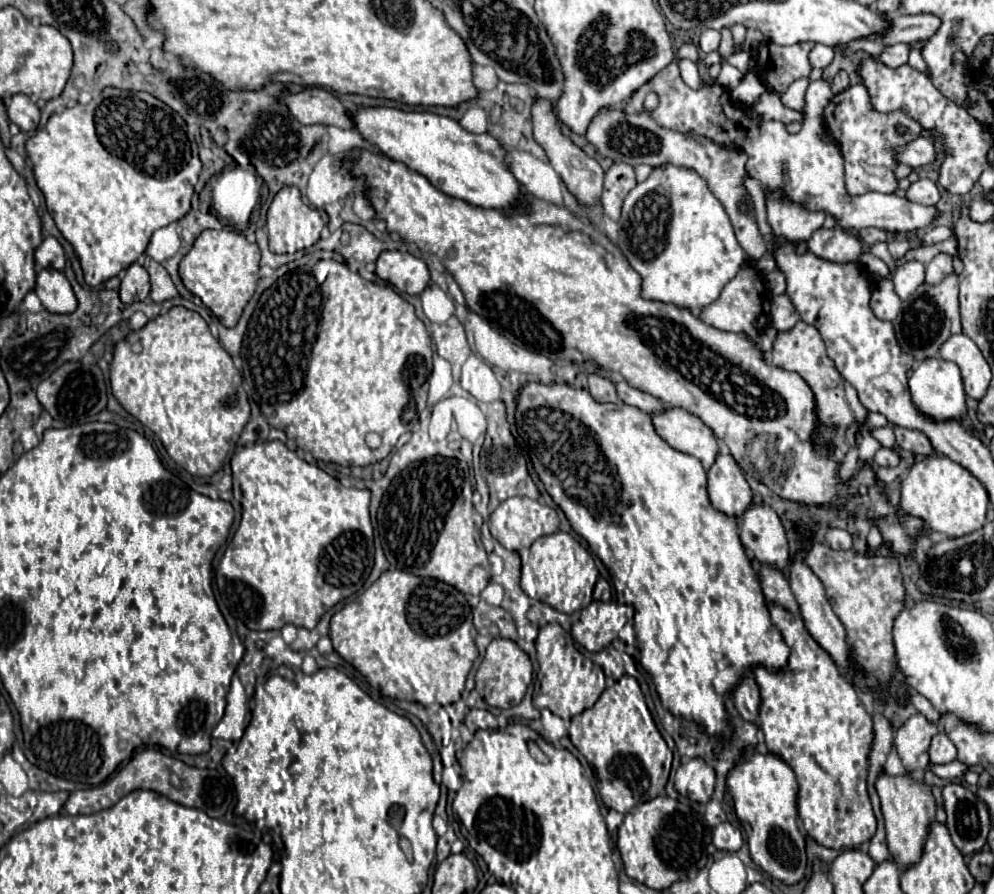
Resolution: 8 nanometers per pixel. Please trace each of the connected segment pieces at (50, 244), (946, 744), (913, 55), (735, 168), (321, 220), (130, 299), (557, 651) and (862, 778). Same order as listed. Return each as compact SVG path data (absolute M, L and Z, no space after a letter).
M45 237L43 243L35 249L35 263L45 269L57 269L57 271L65 267L65 253L55 237Z
M939 733L931 741L929 757L931 757L931 763L951 763L957 759L957 747L949 741L945 733Z
M911 51L909 53L909 65L913 67L913 69L917 69L917 71L921 71L921 73L925 73L925 75L929 75L929 69L927 69L927 63L923 61L923 55L921 55L921 51Z
M603 107L593 117L585 139L589 145L593 145L597 149L597 153L601 157L607 157L611 161L623 161L627 165L647 163L651 167L673 163L673 165L689 167L689 169L697 171L709 183L709 189L713 191L713 195L725 207L725 211L735 227L737 241L741 243L743 251L753 259L761 259L763 253L767 251L765 241L757 229L755 215L751 211L745 213L739 209L743 197L747 195L747 191L743 187L747 153L743 153L741 149L727 149L723 145L715 145L713 141L707 141L707 137L699 137L693 133L675 133L671 129L663 129L647 111L625 113L623 109L611 109L611 107Z
M283 187L275 197L267 211L267 235L269 249L273 253L295 253L299 249L307 249L317 243L321 229L327 225L327 213L323 209L311 209L303 203L297 187Z
M133 263L125 271L125 279L121 281L119 295L123 303L137 303L149 297L149 273L139 263Z
M557 623L543 625L539 629L539 637L535 645L537 645L537 659L541 667L539 667L537 681L535 681L533 705L537 709L549 709L551 713L559 715L565 721L571 721L571 717L579 715L587 707L593 707L605 689L603 669L595 665L589 657L579 653L565 639L565 631Z
M769 603L769 611L773 625L781 631L787 647L791 649L791 655L789 665L779 673L769 673L763 667L753 669L753 675L761 689L759 727L765 733L767 749L773 755L779 755L797 775L797 809L807 835L811 835L819 845L829 849L859 849L865 841L871 841L877 827L867 795L867 755L873 739L871 715L861 705L851 681L839 673L831 655L823 647L819 647L819 643L803 627L801 615L789 613L773 603Z

